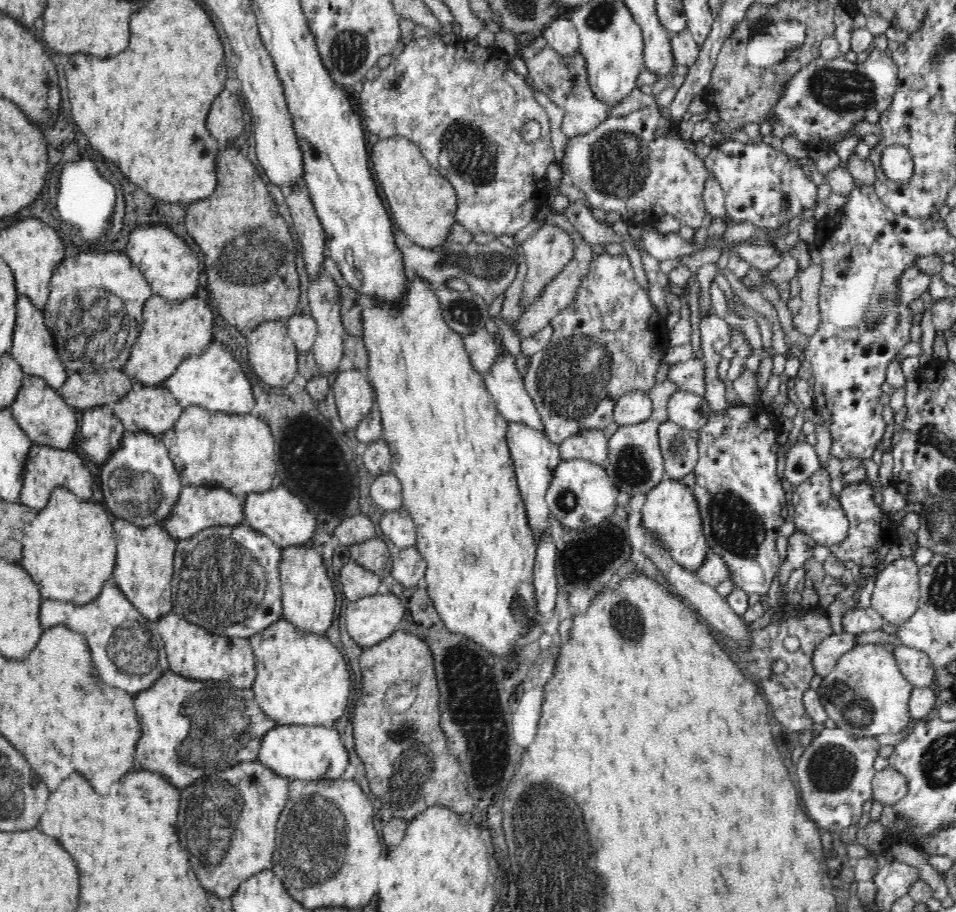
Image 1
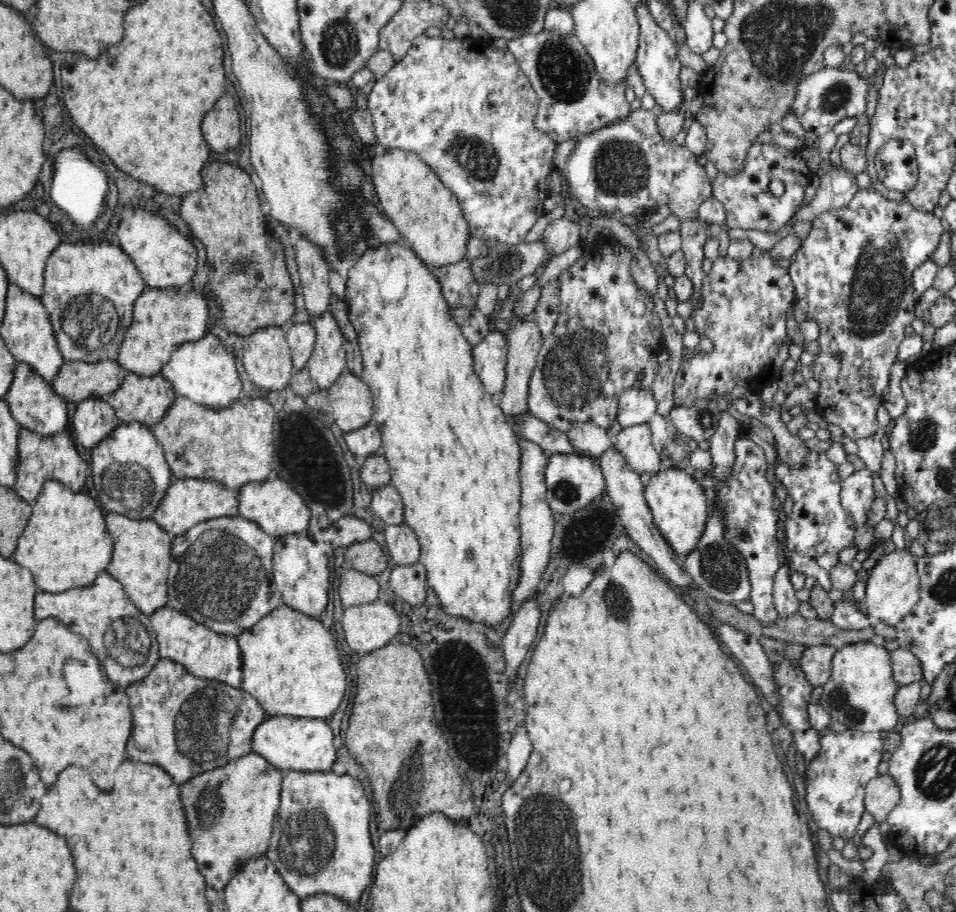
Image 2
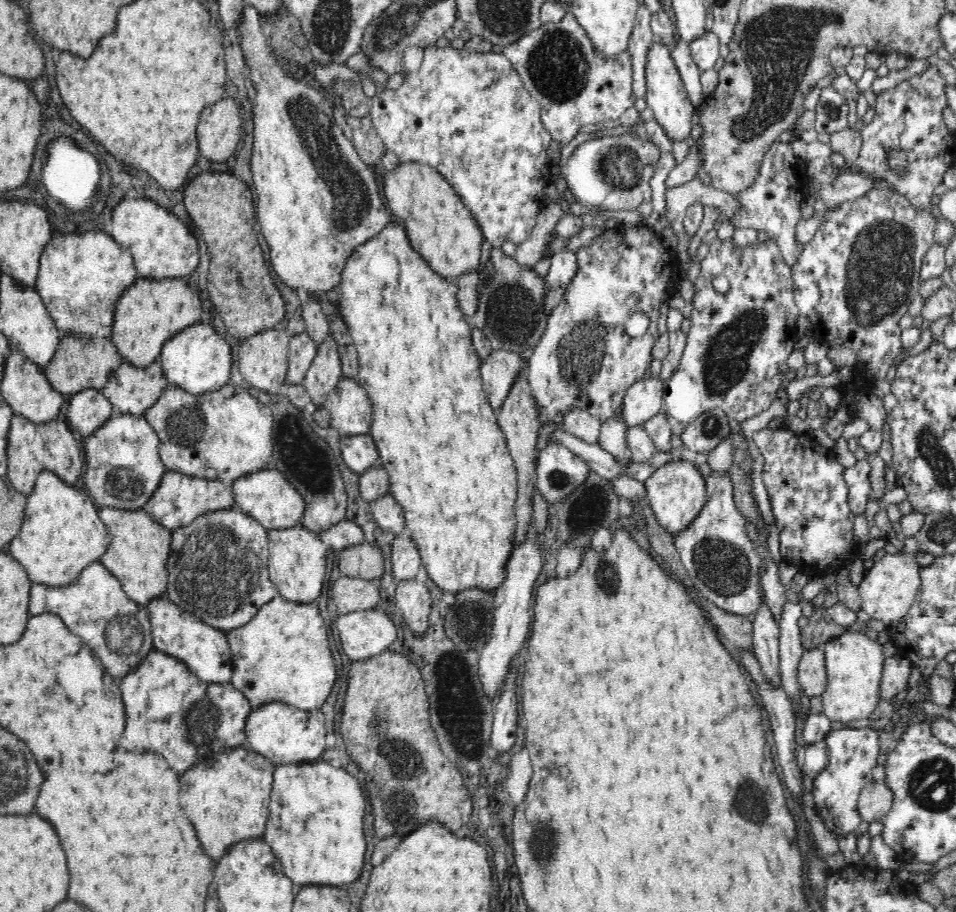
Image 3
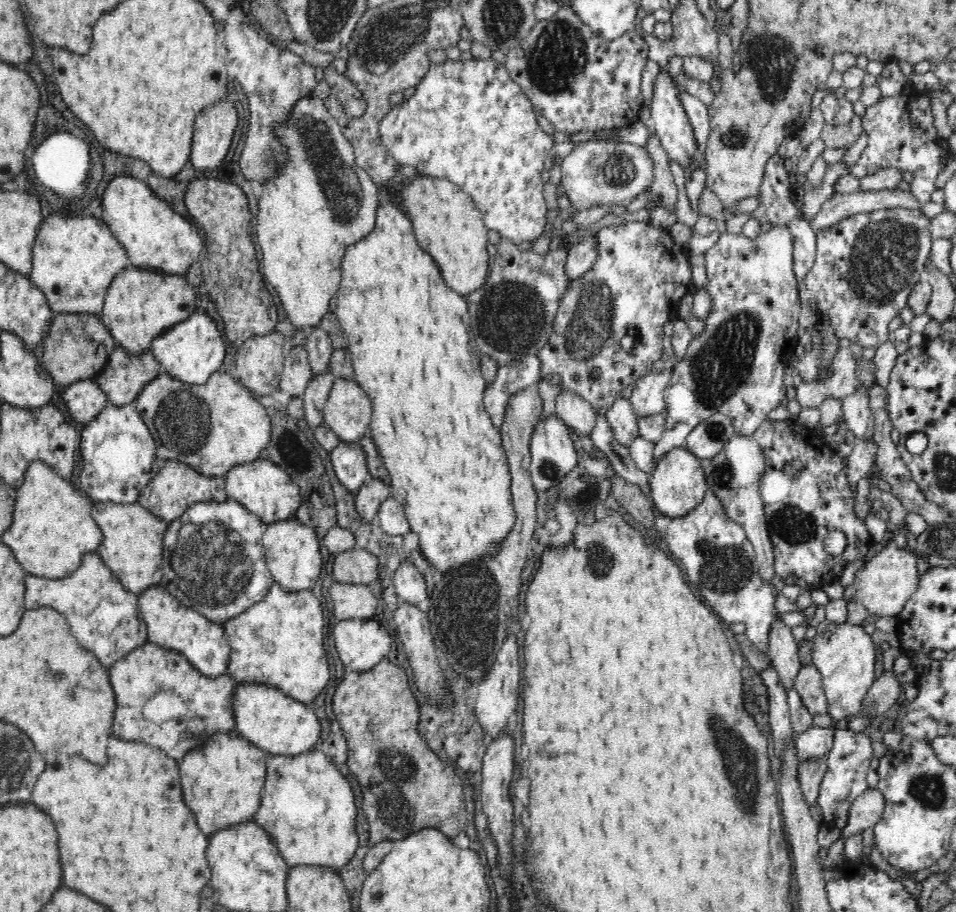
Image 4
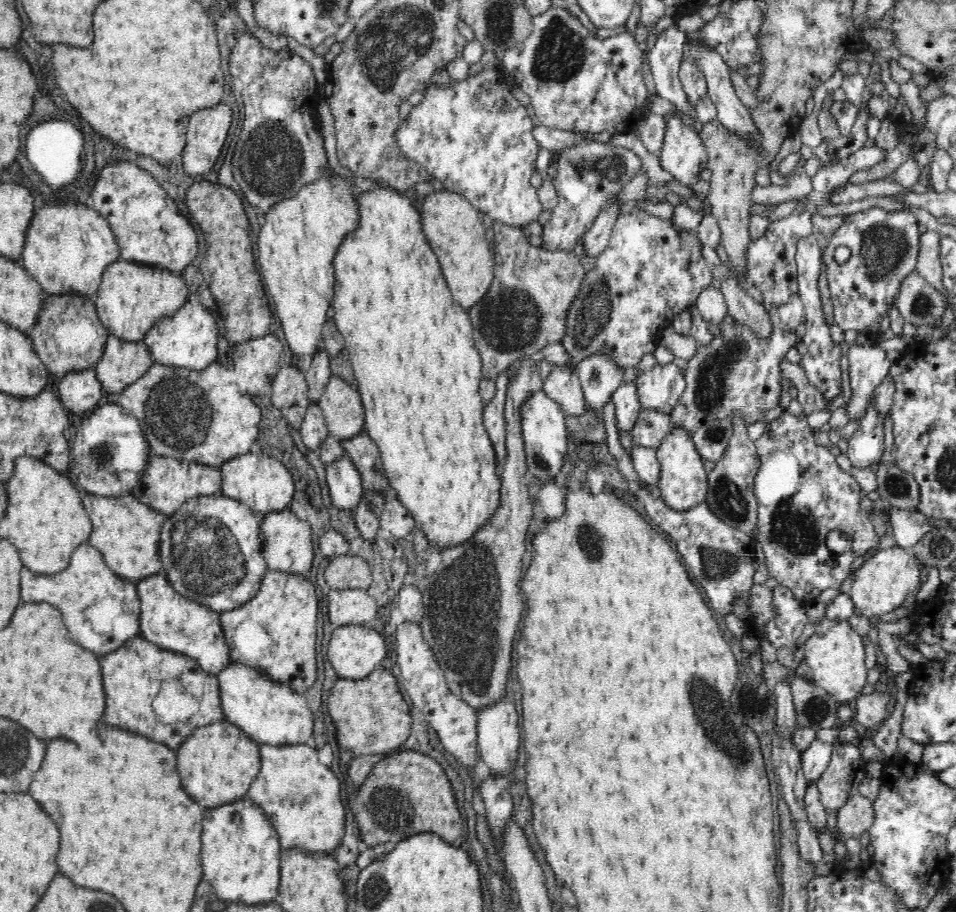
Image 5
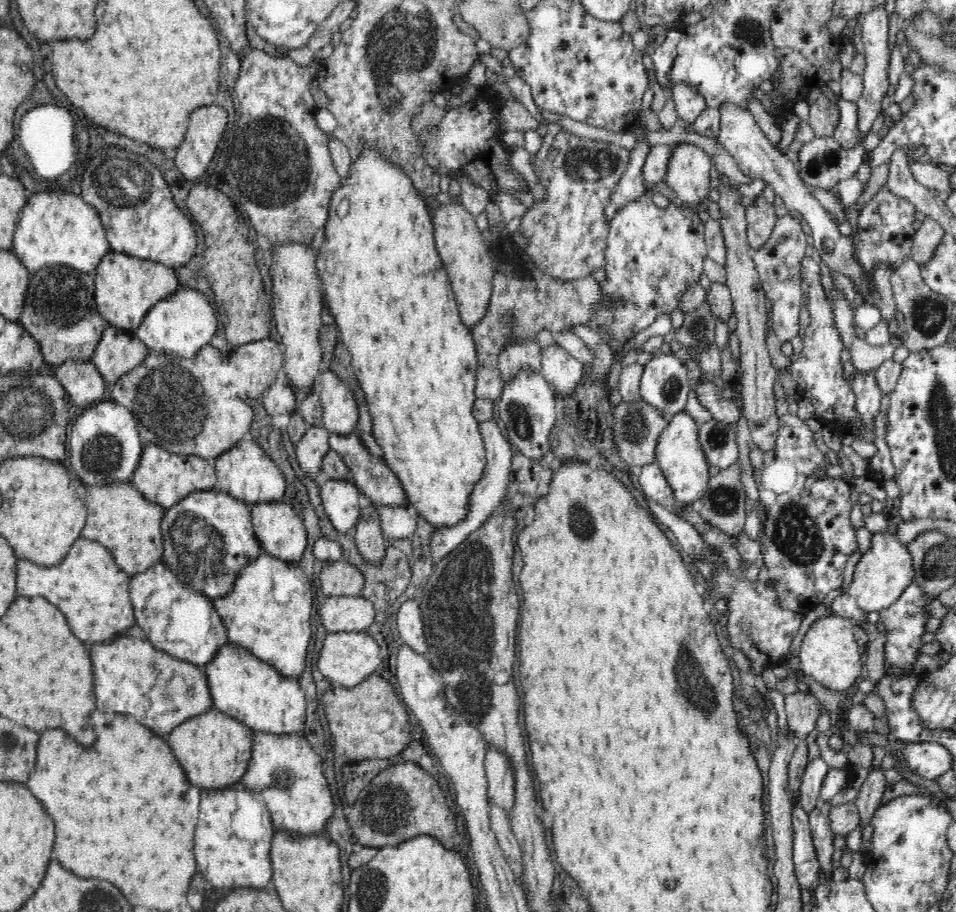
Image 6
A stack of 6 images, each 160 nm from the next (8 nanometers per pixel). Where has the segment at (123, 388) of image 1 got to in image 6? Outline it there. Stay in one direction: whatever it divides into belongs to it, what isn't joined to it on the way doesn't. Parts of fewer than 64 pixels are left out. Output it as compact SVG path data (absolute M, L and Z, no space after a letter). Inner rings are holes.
M68 267L46 268L29 278L29 289L18 322L36 340L43 359L50 364L66 360L91 360L102 338L106 320L98 312L94 301L95 278Z

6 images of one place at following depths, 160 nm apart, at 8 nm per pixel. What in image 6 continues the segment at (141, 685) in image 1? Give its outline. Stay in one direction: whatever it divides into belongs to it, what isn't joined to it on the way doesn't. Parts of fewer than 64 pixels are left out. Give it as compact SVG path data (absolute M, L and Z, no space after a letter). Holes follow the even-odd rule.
M81 536L57 565L42 566L18 559L16 588L22 597L44 596L54 603L64 612L76 638L94 644L113 640L135 625L129 593L130 578L131 575L115 564L115 557L108 548Z

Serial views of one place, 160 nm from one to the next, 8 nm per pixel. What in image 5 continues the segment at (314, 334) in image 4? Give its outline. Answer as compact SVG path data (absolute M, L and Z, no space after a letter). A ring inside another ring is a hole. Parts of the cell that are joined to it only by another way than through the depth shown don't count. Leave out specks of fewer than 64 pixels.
M319 349L313 356L308 373L305 375L305 382L308 386L306 392L307 405L318 405L323 392L332 376L333 357L329 353Z

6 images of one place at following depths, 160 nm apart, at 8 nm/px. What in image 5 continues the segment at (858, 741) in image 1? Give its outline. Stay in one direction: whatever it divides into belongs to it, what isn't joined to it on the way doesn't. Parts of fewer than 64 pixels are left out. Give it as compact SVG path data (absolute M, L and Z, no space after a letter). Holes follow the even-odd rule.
M842 744L833 748L829 766L816 783L826 812L837 812L851 797L858 795L862 774L864 760L858 746Z

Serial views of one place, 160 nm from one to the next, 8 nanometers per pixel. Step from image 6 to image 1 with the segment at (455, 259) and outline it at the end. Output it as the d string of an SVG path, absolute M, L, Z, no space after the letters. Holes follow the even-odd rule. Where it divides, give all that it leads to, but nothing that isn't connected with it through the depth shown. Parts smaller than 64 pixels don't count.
M398 135L380 139L374 144L369 160L372 160L395 226L404 231L411 242L425 250L446 246L452 225L457 222L457 194L452 184L422 155L418 145Z

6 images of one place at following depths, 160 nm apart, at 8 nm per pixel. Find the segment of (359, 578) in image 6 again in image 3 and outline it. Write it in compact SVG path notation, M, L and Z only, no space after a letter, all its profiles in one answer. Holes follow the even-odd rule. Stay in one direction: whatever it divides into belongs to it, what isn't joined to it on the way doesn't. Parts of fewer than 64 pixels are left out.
M364 542L342 549L338 566L341 576L376 580L384 572L383 554L380 549Z

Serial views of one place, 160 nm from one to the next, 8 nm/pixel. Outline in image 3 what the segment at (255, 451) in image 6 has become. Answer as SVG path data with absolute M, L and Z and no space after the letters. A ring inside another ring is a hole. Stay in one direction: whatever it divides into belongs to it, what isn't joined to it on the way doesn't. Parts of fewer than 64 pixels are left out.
M266 468L244 474L242 477L236 478L230 487L234 497L234 507L260 522L267 530L290 529L292 526L301 525L306 501L278 470Z

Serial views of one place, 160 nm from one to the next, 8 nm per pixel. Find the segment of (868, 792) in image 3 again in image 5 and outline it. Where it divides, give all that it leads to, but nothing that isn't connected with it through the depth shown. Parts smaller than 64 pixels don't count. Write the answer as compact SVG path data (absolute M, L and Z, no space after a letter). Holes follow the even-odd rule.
M860 795L851 797L837 810L837 825L844 838L860 837L874 820L873 802Z

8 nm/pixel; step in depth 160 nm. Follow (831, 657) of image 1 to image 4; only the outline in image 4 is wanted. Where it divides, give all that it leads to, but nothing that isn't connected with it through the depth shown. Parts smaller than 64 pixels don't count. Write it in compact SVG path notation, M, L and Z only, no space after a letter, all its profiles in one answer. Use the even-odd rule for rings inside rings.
M814 665L802 666L795 678L796 693L802 699L802 705L812 717L828 715L827 698L820 673Z

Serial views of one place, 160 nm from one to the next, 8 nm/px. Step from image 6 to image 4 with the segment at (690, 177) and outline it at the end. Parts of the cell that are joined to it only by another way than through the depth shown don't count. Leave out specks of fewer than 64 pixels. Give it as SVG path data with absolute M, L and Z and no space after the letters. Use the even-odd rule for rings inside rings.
M664 71L656 77L650 110L650 127L657 134L661 145L666 150L669 162L676 162L684 172L689 172L692 169L690 164L694 160L693 156L698 150L698 145L692 125L686 116L686 111L682 107L682 102L678 99L678 89L674 87L672 79Z

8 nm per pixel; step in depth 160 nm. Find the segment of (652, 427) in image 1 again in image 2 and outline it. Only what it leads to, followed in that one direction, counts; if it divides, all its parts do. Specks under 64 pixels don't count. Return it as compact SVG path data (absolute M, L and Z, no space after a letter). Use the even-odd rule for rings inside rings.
M648 423L622 429L618 436L616 436L616 442L614 442L613 446L621 452L621 456L627 462L627 466L638 474L642 476L648 474L648 478L651 478L660 471L661 458L658 451L654 448L652 431Z

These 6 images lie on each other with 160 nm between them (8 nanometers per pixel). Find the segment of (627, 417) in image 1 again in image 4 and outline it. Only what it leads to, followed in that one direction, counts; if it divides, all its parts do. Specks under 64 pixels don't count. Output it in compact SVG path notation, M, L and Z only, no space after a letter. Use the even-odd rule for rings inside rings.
M666 366L660 371L648 372L635 383L628 399L640 418L665 412L663 394L667 386L670 386L672 375L672 368Z

